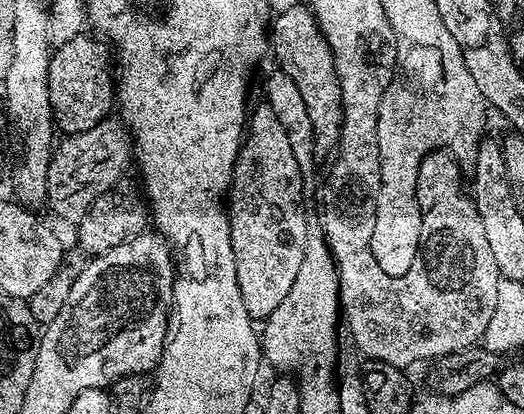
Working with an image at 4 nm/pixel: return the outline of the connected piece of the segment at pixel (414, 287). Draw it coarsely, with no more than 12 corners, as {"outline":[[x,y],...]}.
{"outline":[[454,162],[420,166],[408,271],[331,238],[365,359],[409,368],[483,339],[501,284]]}

